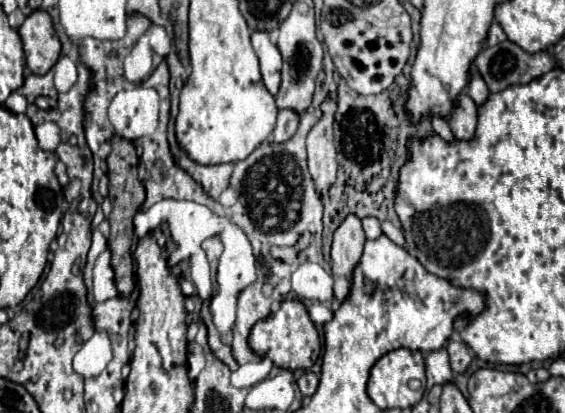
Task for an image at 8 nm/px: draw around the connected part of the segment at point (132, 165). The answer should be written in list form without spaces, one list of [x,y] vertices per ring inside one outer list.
[[[114,135],[110,139],[110,145],[112,145],[112,151],[110,155],[106,157],[106,163],[108,163],[108,179],[110,179],[110,193],[108,193],[108,199],[112,203],[112,211],[108,215],[108,221],[110,221],[110,237],[108,237],[108,249],[112,253],[112,269],[114,269],[114,283],[116,283],[116,289],[122,297],[130,297],[132,289],[134,289],[134,281],[132,281],[132,275],[134,275],[134,261],[132,261],[132,255],[130,255],[130,247],[132,247],[132,239],[134,239],[134,225],[132,225],[132,219],[136,215],[136,211],[140,209],[140,205],[144,203],[144,187],[142,183],[138,181],[138,175],[136,175],[136,169],[138,169],[138,155],[136,155],[136,147],[132,141],[126,141],[118,135]]]

